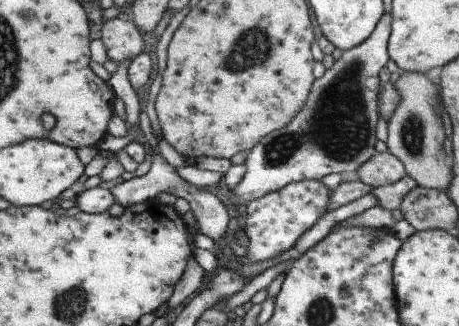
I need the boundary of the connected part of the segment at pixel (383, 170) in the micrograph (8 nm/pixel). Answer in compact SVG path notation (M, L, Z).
M389 151L376 152L356 172L359 181L371 187L390 185L406 174L404 166Z

